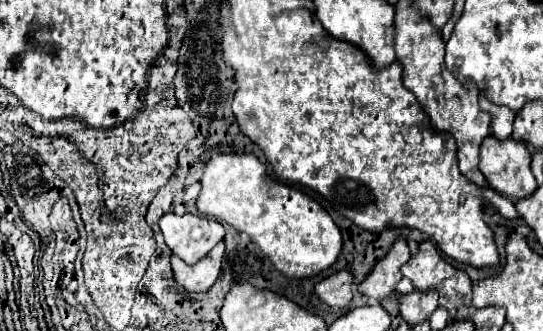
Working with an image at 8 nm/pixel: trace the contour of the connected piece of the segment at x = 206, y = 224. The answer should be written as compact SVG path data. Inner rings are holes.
M165 213L159 219L159 227L173 255L181 257L189 265L203 259L225 235L225 229L219 221L189 213Z

